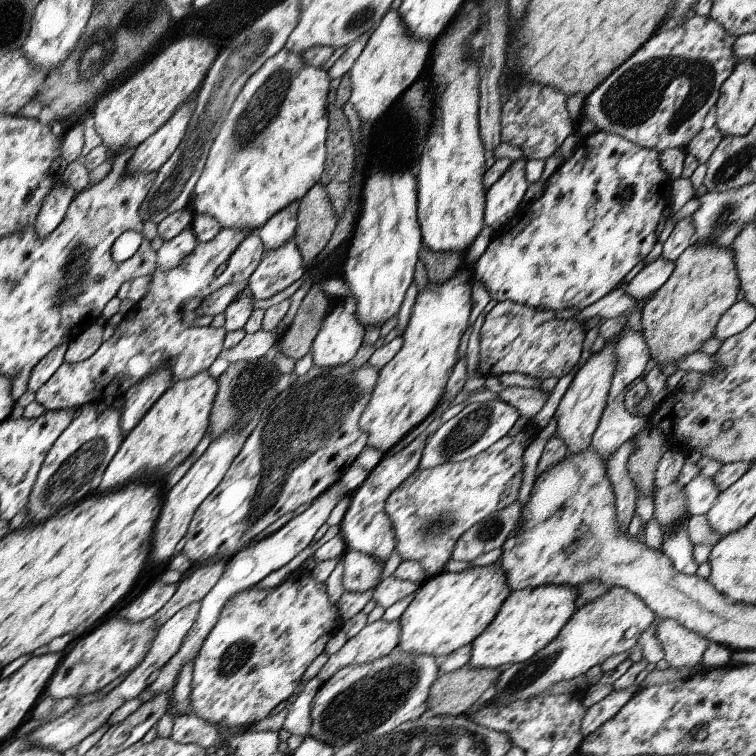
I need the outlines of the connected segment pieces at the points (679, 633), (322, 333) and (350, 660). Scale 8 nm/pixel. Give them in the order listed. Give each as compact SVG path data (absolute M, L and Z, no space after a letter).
M659 619L655 635L663 646L665 659L674 668L696 666L702 662L704 651L710 644L707 638L686 628L676 619Z
M335 301L313 340L313 364L319 367L346 364L362 346L364 332L365 326L349 310L349 305Z
M379 619L367 624L336 653L329 657L317 677L326 682L336 672L348 665L374 662L398 650L401 633L399 619L392 622Z

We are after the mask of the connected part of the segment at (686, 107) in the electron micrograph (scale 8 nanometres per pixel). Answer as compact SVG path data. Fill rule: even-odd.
M707 15L679 20L670 31L658 30L585 98L583 119L588 119L598 131L623 136L641 147L657 148L660 152L676 146L685 150L690 140L702 130L708 110L717 103L720 87L738 62L732 52L735 40L736 37Z

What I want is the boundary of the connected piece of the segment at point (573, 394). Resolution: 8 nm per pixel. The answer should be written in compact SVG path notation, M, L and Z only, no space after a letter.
M622 332L616 333L605 342L599 352L591 354L585 364L577 370L560 400L554 415L557 419L556 434L560 435L560 438L566 443L568 454L578 454L591 444L593 434L596 432L596 427L606 406L613 374L617 367L618 357L615 350L621 334Z

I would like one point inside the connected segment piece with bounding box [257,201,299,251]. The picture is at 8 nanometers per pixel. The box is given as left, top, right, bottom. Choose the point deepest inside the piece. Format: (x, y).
(282, 226)

